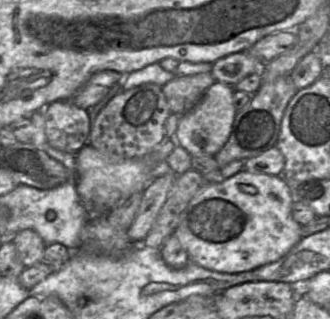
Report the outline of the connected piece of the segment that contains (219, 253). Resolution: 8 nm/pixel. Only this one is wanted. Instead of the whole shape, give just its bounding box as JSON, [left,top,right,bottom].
[174,169,302,273]

